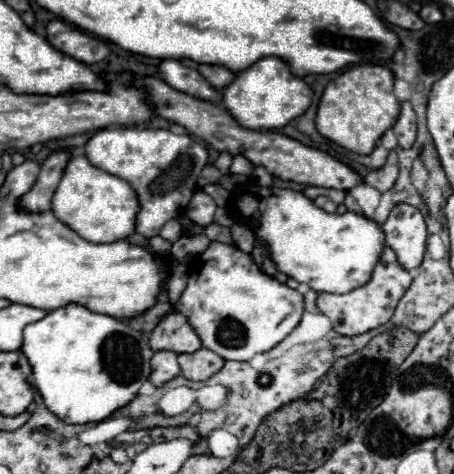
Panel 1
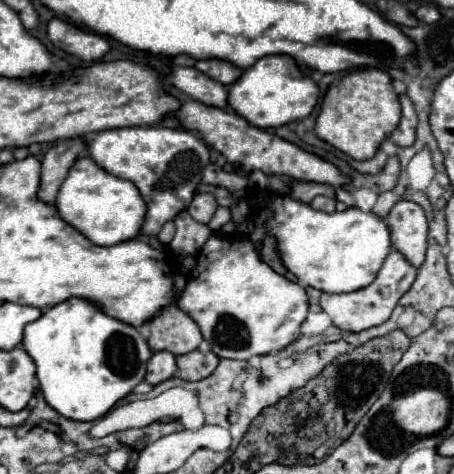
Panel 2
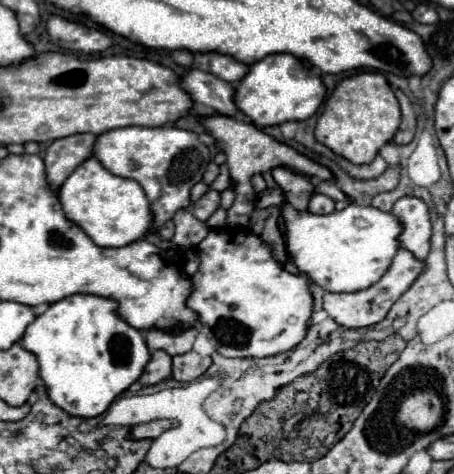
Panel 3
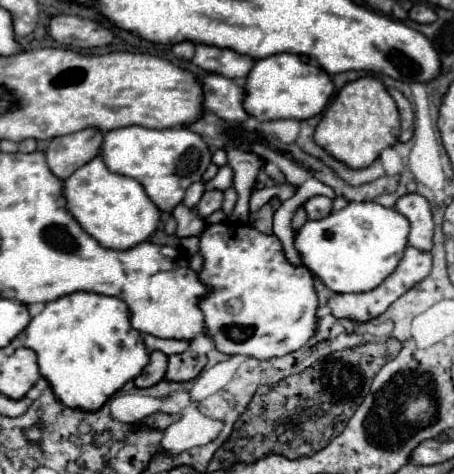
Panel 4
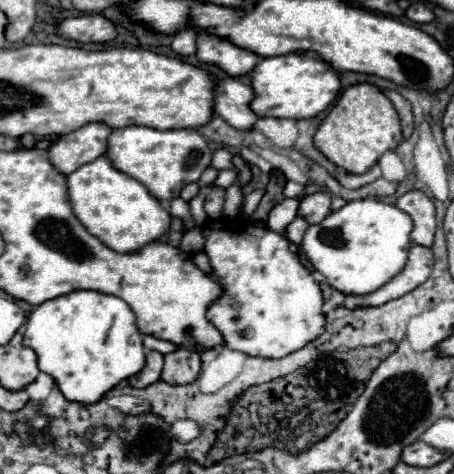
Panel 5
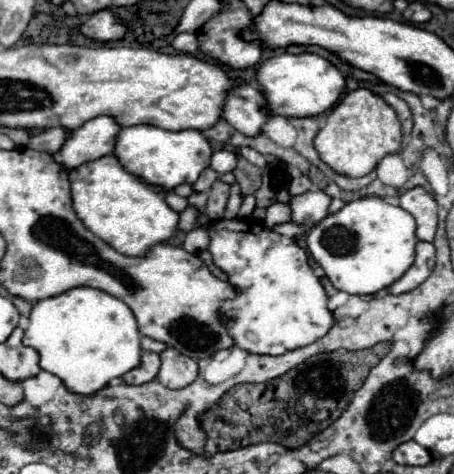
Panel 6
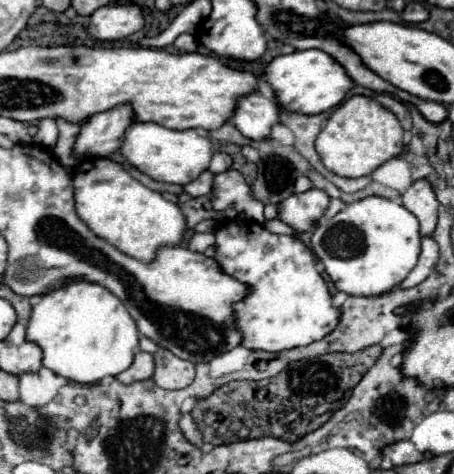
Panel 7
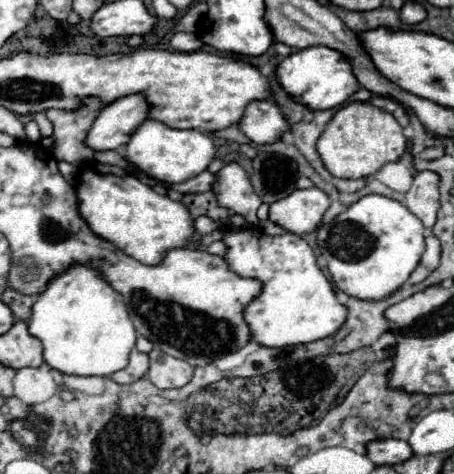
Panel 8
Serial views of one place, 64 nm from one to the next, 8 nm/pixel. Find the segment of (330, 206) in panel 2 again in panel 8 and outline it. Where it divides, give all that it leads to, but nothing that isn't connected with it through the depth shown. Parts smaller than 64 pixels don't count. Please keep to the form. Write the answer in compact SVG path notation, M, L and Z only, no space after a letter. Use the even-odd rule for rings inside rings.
M316 186L294 190L284 200L270 204L268 220L292 234L308 234L318 230L328 206L330 198Z

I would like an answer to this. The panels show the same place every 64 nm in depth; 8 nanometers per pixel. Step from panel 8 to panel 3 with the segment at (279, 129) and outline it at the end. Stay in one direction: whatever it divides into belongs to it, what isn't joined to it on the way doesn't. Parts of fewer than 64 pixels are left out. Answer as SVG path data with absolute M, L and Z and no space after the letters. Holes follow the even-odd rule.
M192 70L182 76L182 86L192 94L196 104L204 104L220 116L234 116L238 112L234 104L234 84L228 84L210 72Z

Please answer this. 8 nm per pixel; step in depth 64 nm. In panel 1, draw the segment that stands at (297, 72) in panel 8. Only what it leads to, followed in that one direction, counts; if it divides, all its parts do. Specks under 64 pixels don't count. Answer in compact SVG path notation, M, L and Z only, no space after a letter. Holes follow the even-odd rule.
M268 56L252 64L250 68L236 74L234 82L228 84L222 92L222 100L228 112L242 124L252 130L280 130L294 118L302 116L312 104L314 90L298 76L292 74L288 64L282 58Z

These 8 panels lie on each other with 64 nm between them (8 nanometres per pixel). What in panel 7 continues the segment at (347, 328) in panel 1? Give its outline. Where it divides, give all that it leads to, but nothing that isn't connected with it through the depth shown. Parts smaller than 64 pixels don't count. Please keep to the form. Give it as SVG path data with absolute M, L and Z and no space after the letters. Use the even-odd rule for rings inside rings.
M424 236L424 238L422 238L422 252L420 252L418 264L416 264L416 268L406 276L406 280L404 280L400 286L402 286L402 288L418 286L420 282L424 282L424 280L434 272L436 262L438 262L438 244L436 244L434 238Z

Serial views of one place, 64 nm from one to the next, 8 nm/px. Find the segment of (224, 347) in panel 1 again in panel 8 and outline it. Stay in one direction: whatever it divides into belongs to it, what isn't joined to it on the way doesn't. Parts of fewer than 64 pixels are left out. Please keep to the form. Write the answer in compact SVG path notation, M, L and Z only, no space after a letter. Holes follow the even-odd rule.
M258 226L226 230L226 260L230 268L246 278L258 278L262 292L244 312L252 330L252 340L268 348L310 344L336 332L344 324L348 310L338 302L336 290L316 264L314 250L296 234L268 236Z

